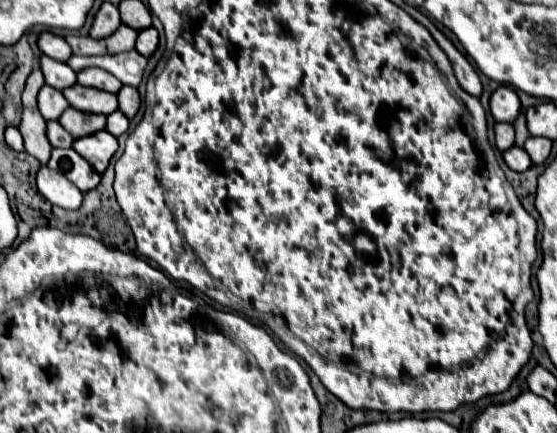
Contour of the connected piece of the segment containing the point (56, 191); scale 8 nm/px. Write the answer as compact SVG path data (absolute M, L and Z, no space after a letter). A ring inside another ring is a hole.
M46 165L36 173L36 187L50 203L62 209L78 209L82 205L82 193L78 187L74 187L64 175L58 175L58 171L50 171Z

